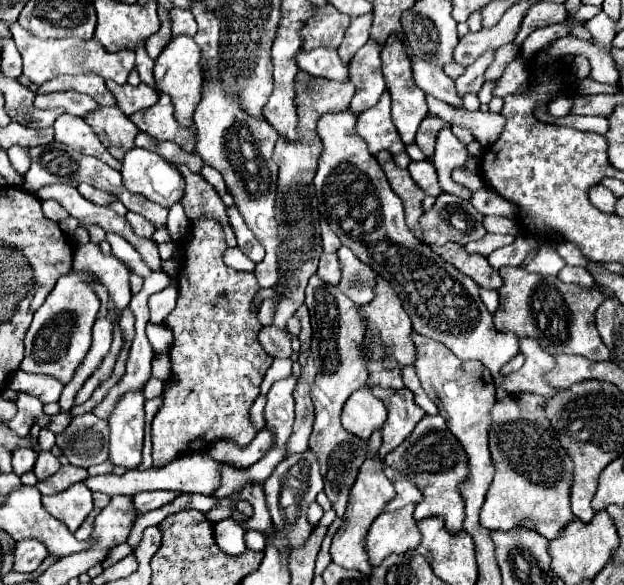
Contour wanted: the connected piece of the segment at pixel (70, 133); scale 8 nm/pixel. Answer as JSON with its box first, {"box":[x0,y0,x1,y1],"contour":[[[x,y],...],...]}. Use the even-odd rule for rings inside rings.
{"box":[54,113,122,171],"contour":[[[68,113],[58,117],[54,123],[54,131],[56,131],[56,141],[60,141],[84,155],[94,155],[100,161],[104,161],[106,165],[110,165],[112,169],[120,171],[122,163],[108,153],[108,149],[98,141],[96,133],[92,133],[92,129],[86,125],[86,121],[82,117],[68,115]]]}

